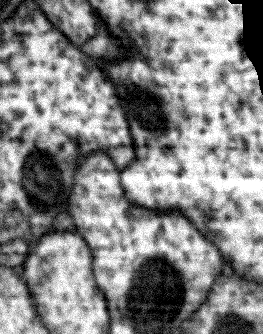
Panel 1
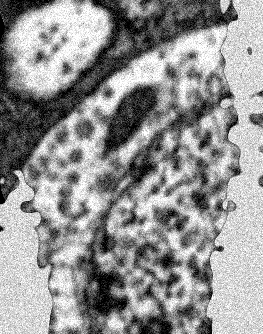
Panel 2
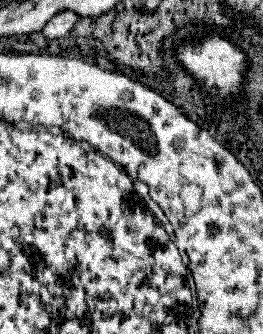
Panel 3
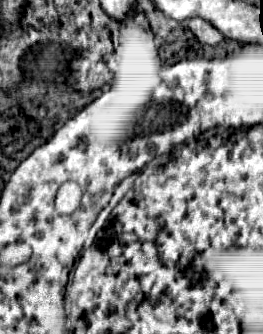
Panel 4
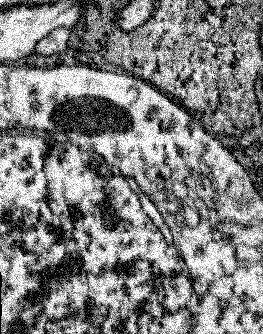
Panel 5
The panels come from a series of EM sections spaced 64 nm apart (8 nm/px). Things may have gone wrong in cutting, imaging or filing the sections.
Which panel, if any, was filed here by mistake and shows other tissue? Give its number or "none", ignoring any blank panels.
1

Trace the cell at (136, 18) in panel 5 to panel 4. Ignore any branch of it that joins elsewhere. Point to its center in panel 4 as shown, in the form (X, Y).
(116, 1)

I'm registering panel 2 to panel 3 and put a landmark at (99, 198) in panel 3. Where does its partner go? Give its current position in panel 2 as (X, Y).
(180, 169)

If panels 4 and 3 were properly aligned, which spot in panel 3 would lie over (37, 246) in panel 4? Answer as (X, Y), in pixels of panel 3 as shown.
(225, 246)

